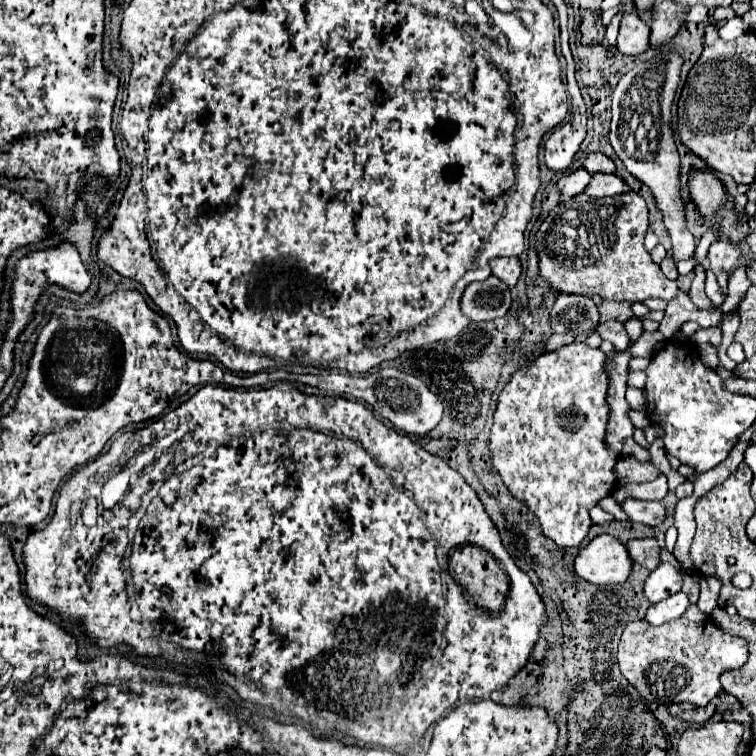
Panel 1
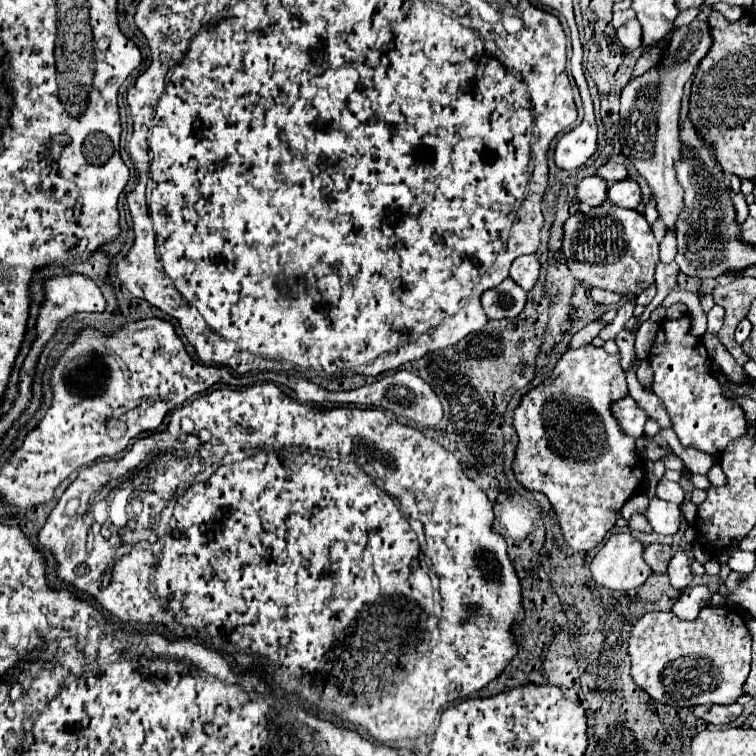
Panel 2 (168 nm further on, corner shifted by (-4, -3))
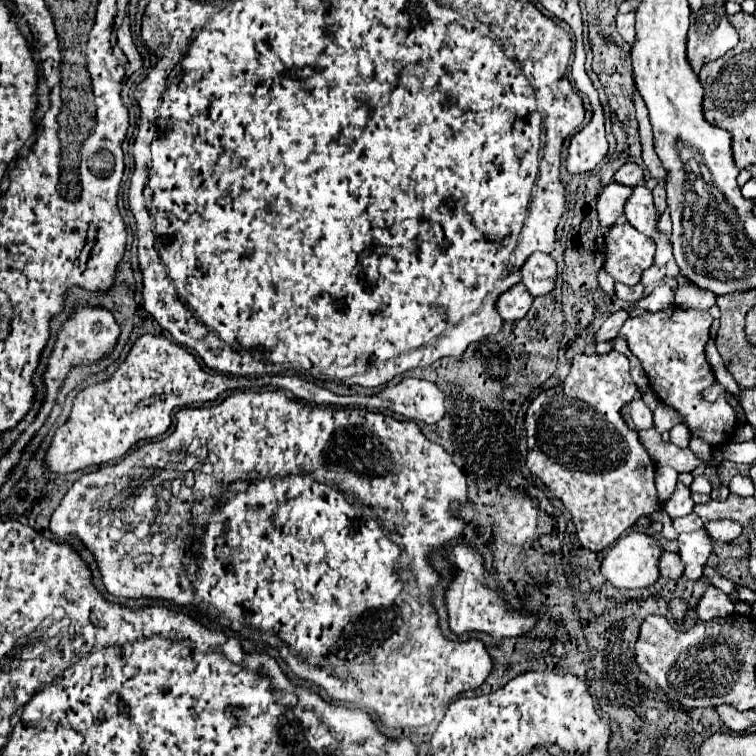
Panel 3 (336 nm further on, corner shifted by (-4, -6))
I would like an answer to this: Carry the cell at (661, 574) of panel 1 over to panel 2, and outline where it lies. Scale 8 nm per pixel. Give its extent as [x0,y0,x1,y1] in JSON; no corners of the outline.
[668,551,692,591]

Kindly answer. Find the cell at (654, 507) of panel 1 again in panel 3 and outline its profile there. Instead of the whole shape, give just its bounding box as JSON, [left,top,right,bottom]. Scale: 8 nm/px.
[672,514,702,532]

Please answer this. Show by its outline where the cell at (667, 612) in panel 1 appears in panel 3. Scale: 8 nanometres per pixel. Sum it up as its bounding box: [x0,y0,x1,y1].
[696,586,736,620]

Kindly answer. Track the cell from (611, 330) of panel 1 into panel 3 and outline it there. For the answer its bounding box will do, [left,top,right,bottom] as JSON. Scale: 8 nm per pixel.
[614,282,644,302]

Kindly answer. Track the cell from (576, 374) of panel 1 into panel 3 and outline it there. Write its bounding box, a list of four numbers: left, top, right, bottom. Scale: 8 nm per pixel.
[526,352,694,552]

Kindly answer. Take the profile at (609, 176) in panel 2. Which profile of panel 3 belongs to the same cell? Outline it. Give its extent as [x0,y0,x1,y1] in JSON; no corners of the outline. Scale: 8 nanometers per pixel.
[614,164,644,188]

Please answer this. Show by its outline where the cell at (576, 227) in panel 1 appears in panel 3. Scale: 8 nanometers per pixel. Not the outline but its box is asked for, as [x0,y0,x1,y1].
[600,224,654,286]

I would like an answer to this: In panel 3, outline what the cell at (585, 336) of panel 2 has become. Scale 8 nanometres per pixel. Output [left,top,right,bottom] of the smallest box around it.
[596,310,630,342]

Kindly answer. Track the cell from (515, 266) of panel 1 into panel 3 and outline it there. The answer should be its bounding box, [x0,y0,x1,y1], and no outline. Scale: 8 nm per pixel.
[522,252,558,296]

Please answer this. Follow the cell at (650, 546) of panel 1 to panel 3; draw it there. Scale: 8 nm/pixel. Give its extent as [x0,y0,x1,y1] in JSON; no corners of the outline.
[660,552,684,580]

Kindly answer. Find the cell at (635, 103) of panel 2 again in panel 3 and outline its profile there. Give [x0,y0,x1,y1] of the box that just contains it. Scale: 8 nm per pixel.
[688,4,738,72]

